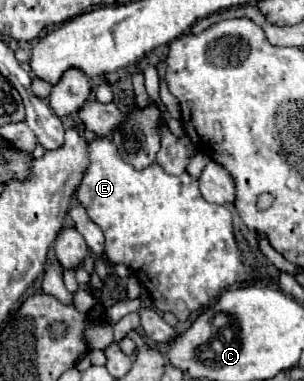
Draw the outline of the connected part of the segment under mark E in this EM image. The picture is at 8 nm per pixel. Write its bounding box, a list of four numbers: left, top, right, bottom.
[76,138,248,322]

